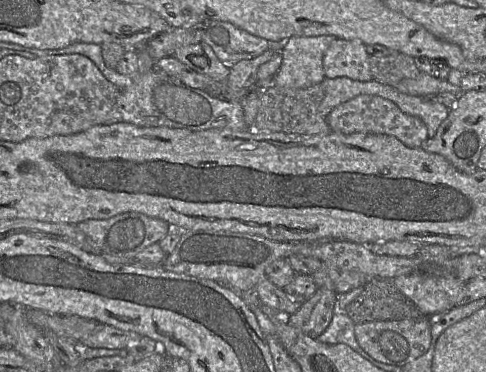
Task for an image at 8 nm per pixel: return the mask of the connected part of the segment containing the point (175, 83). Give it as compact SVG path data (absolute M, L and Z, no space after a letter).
M75 42L67 47L54 50L30 48L18 50L33 53L37 57L52 55L80 54L88 57L102 74L119 90L119 97L104 124L131 123L140 127L169 127L202 131L214 128L228 128L235 131L248 130L241 102L216 98L200 89L192 88L178 78L155 68L155 61L141 47L138 50L139 71L133 75L123 75L107 66L103 59L102 47L95 43Z

